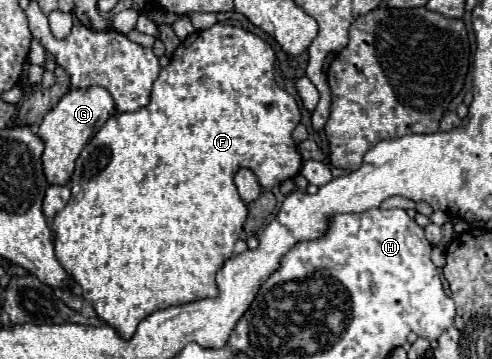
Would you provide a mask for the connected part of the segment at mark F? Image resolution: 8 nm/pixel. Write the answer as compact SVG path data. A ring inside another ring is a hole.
M214 24L208 30L190 34L176 48L170 64L156 78L156 82L152 86L150 102L144 108L140 108L136 112L116 112L98 130L98 134L88 142L88 146L82 150L82 154L76 160L76 170L70 180L72 198L66 204L66 208L62 212L58 212L52 220L52 230L56 236L56 240L54 240L56 258L64 266L64 270L68 274L72 274L72 278L82 286L82 296L94 306L96 314L106 324L110 324L122 338L130 340L134 336L140 320L144 320L154 310L194 302L200 298L218 296L214 276L224 266L224 262L228 258L232 258L234 242L238 242L238 238L244 230L246 216L248 216L248 208L246 208L246 204L242 204L242 198L234 186L234 176L240 168L248 168L256 174L258 182L266 190L282 184L288 178L298 176L300 168L302 168L302 156L296 150L296 144L292 142L290 134L292 134L294 126L300 122L300 118L302 118L300 106L294 100L294 96L290 96L286 90L278 88L274 82L274 50L272 50L272 46L244 28Z

